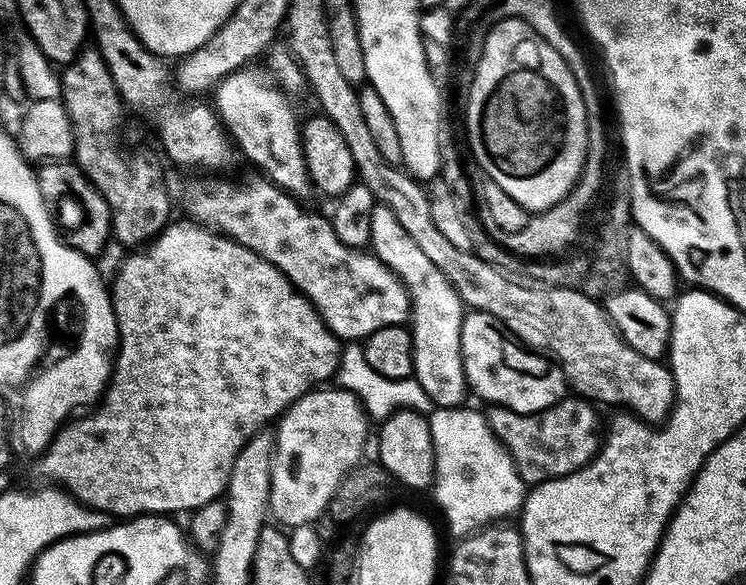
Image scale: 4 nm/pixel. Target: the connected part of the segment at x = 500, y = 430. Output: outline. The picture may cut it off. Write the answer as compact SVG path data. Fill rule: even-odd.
M579 394L569 395L541 412L515 412L492 406L487 409L488 425L510 454L525 485L544 484L556 476L568 476L584 468L600 450L602 420L597 405Z

